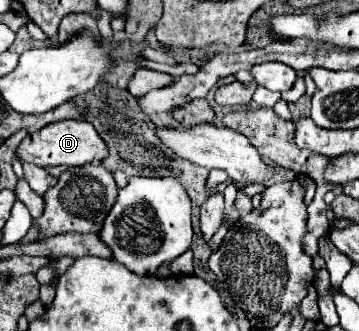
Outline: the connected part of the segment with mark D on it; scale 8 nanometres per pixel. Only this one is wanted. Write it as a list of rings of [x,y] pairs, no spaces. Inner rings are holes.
[[[61,120],[43,126],[39,132],[29,134],[17,148],[17,156],[25,162],[33,162],[37,166],[83,166],[89,162],[101,162],[109,154],[107,144],[95,130],[95,126],[87,120]]]

